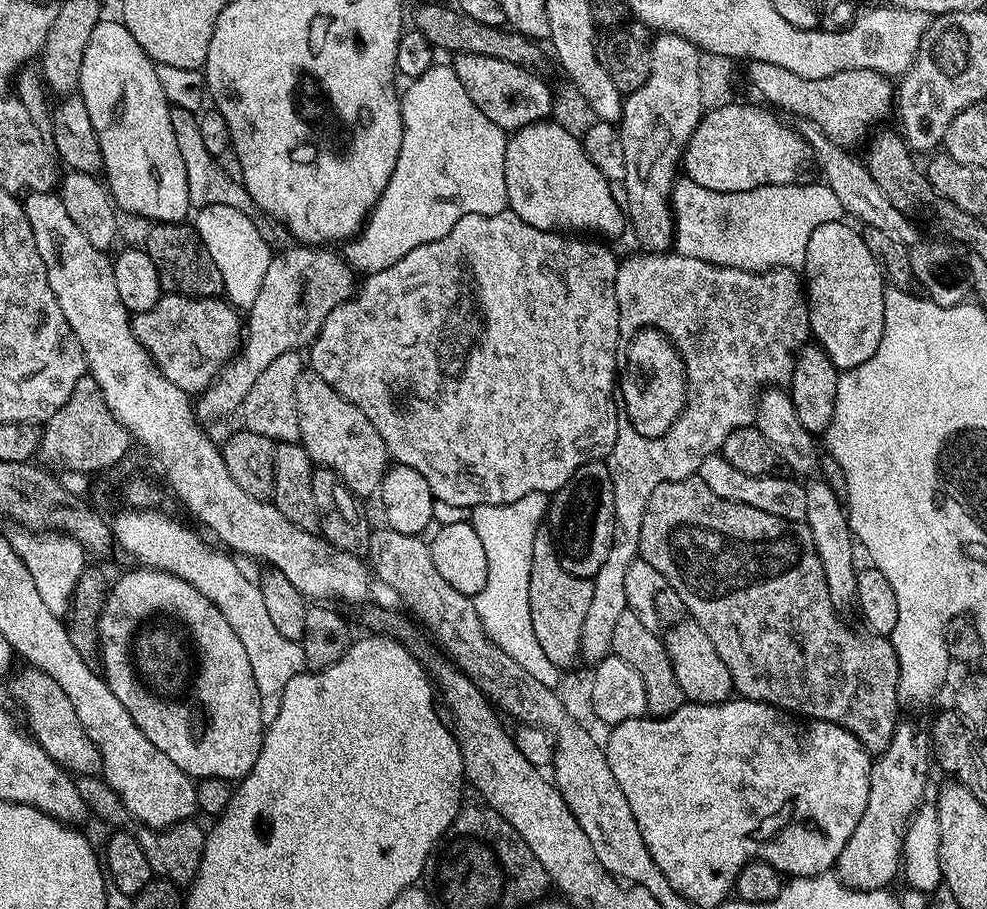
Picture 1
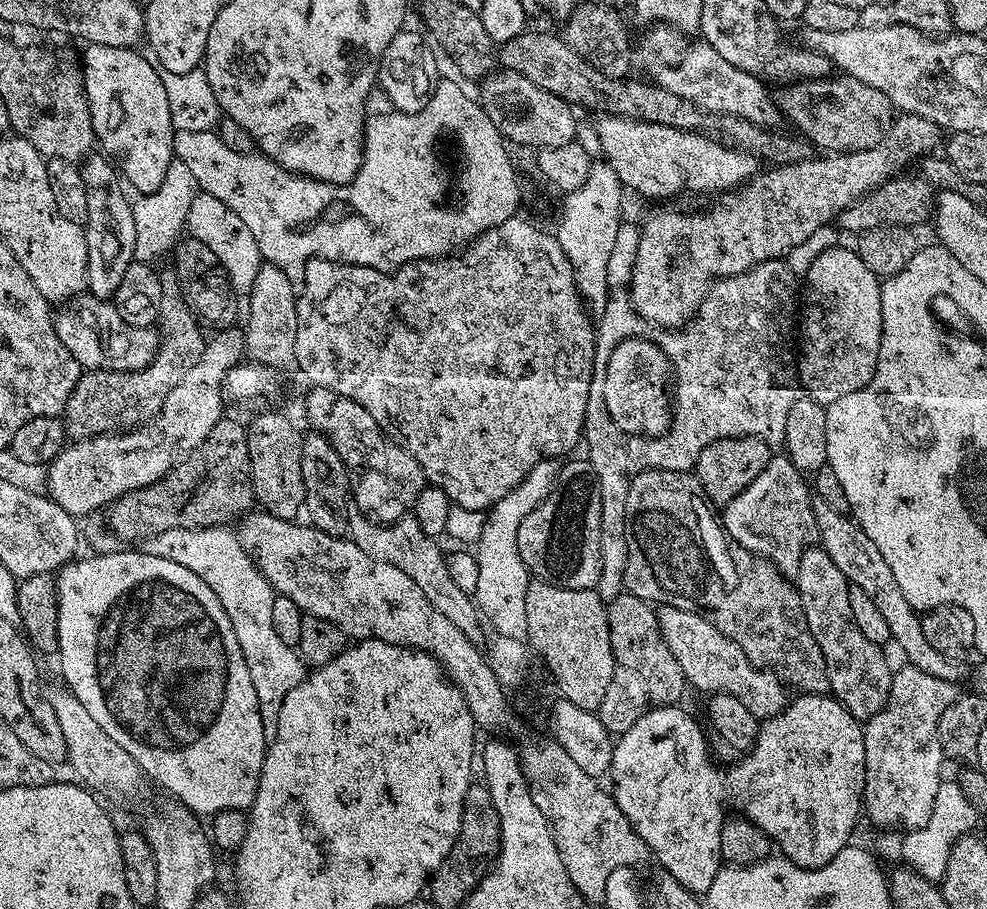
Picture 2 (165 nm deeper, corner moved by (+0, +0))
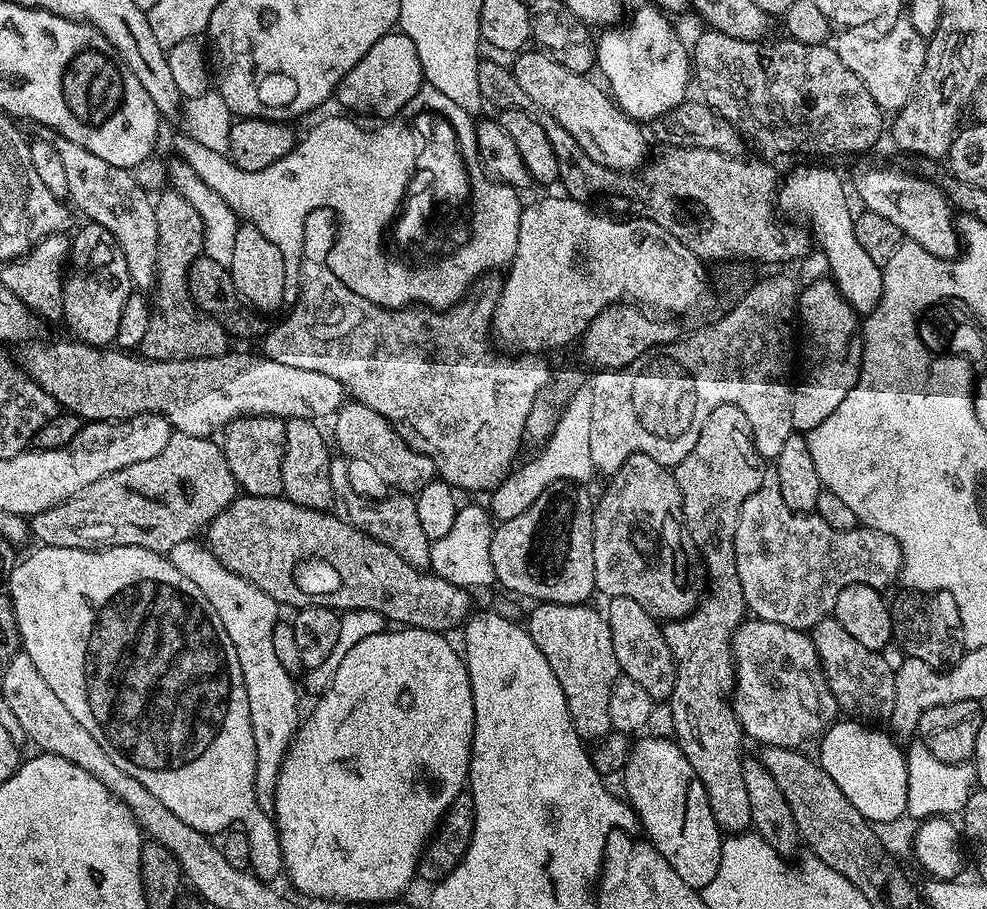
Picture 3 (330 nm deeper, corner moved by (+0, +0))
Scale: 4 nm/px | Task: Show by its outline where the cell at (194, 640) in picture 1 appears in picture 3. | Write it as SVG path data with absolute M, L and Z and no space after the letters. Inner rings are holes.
M36 546L28 557L21 559L8 576L6 585L16 615L16 625L20 631L20 647L38 666L38 674L46 678L46 686L58 694L62 706L74 714L74 718L93 738L106 750L110 762L118 766L130 778L138 778L170 814L182 818L186 826L194 826L194 830L205 834L220 832L224 834L233 826L239 826L250 842L252 855L251 873L259 880L276 882L284 872L284 859L280 846L280 835L276 829L275 819L258 806L254 794L254 726L250 726L250 702L246 698L246 682L242 678L242 666L238 666L238 654L234 650L234 642L230 642L230 634L226 634L226 626L222 626L222 618L214 614L214 606L206 602L206 594L182 574L172 564L167 555L151 552L138 546L114 546L98 548L96 551L78 550L77 548L50 548Z

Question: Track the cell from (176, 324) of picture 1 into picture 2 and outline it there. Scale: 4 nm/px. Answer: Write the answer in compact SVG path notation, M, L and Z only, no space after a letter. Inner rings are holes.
M81 294L67 306L55 313L58 338L74 354L74 358L84 370L105 368L111 372L141 372L156 357L160 349L160 334L155 327L143 328L122 322L115 303L111 299Z

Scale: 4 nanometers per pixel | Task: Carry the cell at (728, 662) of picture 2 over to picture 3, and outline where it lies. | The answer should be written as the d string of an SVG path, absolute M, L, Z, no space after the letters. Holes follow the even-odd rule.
M755 618L745 619L743 624L736 628L735 634L732 636L732 658L736 666L736 690L734 693L734 707L736 710L736 717L740 723L741 733L745 737L748 736L752 740L757 740L757 745L767 746L770 748L795 748L799 749L800 744L807 742L811 736L819 737L821 733L831 727L837 719L836 712L841 711L841 706L836 700L831 688L828 685L827 676L824 673L823 666L820 664L818 650L815 649L815 644L812 641L811 635L807 631L791 628L790 626L778 626L778 622L766 622L765 620L758 620Z

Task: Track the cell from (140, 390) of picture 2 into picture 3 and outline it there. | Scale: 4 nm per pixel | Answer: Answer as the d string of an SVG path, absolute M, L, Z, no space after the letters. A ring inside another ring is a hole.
M164 190L155 197L158 218L158 258L156 287L150 327L142 337L138 352L146 360L197 360L222 356L230 348L227 330L208 316L192 300L188 289L190 266L204 251L204 227L198 210L182 194Z

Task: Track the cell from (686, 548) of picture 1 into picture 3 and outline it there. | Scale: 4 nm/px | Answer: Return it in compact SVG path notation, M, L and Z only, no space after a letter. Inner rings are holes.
M635 452L605 484L604 493L594 504L596 592L604 598L634 598L660 622L688 615L694 599L688 593L688 572L684 569L686 536L678 519L684 499L680 497L675 471L650 458L650 454Z

